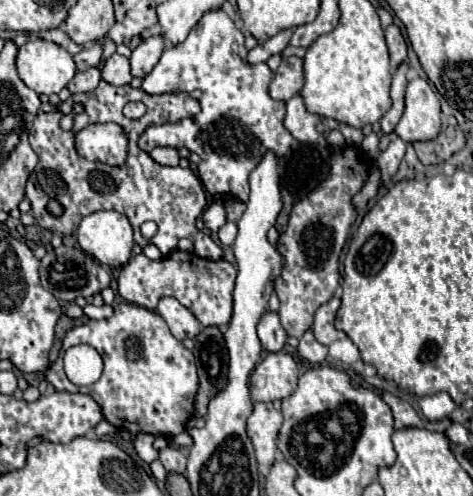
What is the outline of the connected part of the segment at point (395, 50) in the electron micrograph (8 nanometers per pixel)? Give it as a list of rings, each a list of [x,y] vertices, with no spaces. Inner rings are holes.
[[[389,25],[385,29],[385,37],[387,37],[389,55],[391,55],[391,67],[397,69],[399,63],[403,63],[407,59],[407,43],[405,43],[405,37],[403,37],[403,33],[401,33],[401,29],[397,25]]]

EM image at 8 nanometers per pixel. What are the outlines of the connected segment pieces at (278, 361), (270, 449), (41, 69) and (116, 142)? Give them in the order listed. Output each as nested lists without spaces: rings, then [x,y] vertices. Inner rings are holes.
[[[289,353],[265,355],[251,375],[253,401],[285,399],[297,389],[297,363]]]
[[[255,403],[247,427],[255,447],[255,457],[267,467],[271,467],[281,457],[277,449],[277,433],[281,423],[283,415],[273,407],[273,403]]]
[[[35,39],[19,47],[17,71],[21,81],[35,93],[59,93],[75,77],[71,53],[53,41]]]
[[[93,123],[75,133],[75,149],[87,161],[121,167],[127,159],[127,135],[117,123]]]

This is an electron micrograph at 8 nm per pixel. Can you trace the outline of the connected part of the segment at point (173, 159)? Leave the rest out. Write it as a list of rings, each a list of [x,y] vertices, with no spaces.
[[[155,147],[149,155],[161,165],[179,165],[179,151],[173,147]]]

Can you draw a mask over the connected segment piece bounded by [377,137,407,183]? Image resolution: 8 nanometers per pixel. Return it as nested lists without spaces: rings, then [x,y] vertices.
[[[395,137],[395,139],[391,139],[389,147],[377,157],[377,163],[381,167],[381,173],[383,173],[383,181],[385,183],[397,173],[397,167],[401,163],[403,155],[405,155],[405,147],[407,147],[407,143],[403,139]]]

